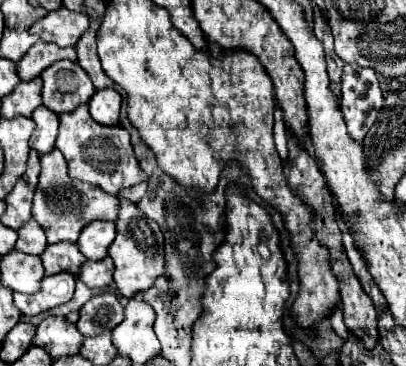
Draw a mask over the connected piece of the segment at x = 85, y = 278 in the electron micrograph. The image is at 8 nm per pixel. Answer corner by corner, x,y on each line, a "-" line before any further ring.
105,257
101,261
85,261
81,265
81,271
77,273
77,277
93,289
105,289
109,287
113,281
113,259

